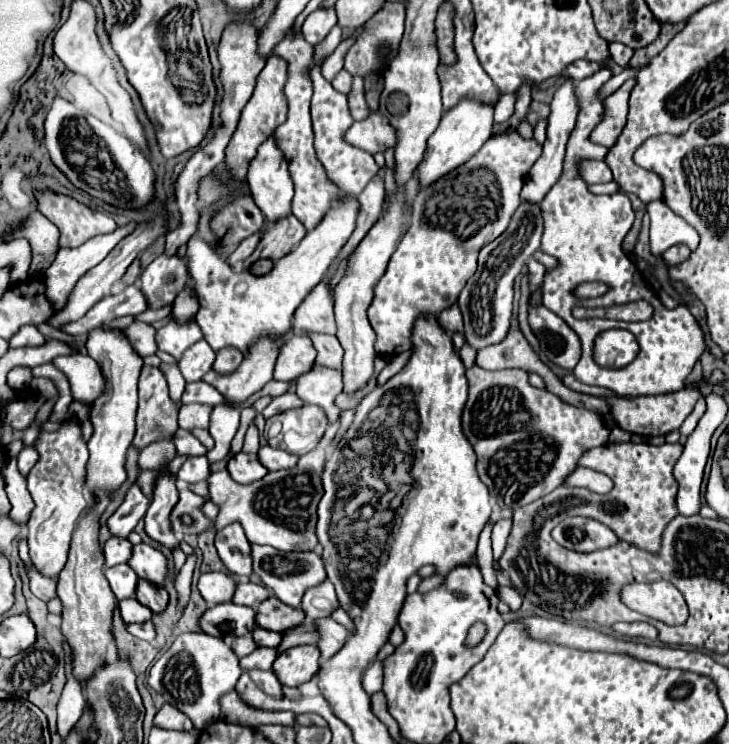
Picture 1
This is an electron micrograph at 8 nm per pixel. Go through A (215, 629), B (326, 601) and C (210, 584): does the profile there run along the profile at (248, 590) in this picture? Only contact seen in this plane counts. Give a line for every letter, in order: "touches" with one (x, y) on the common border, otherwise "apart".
A: touches (244, 605)
B: apart
C: touches (235, 591)

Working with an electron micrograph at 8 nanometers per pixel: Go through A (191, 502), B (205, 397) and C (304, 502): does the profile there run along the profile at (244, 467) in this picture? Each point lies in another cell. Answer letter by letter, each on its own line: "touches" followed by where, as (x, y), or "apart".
A: apart
B: apart
C: touches (244, 483)

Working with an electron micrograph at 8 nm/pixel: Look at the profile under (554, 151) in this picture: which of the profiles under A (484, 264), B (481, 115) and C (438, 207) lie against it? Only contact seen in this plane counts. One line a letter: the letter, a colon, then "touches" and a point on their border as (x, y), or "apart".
A: touches (530, 201)
B: apart
C: touches (529, 171)

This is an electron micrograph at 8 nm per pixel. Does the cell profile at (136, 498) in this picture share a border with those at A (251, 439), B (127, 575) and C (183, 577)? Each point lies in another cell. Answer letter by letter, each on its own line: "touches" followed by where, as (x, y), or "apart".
A: apart
B: apart
C: apart

